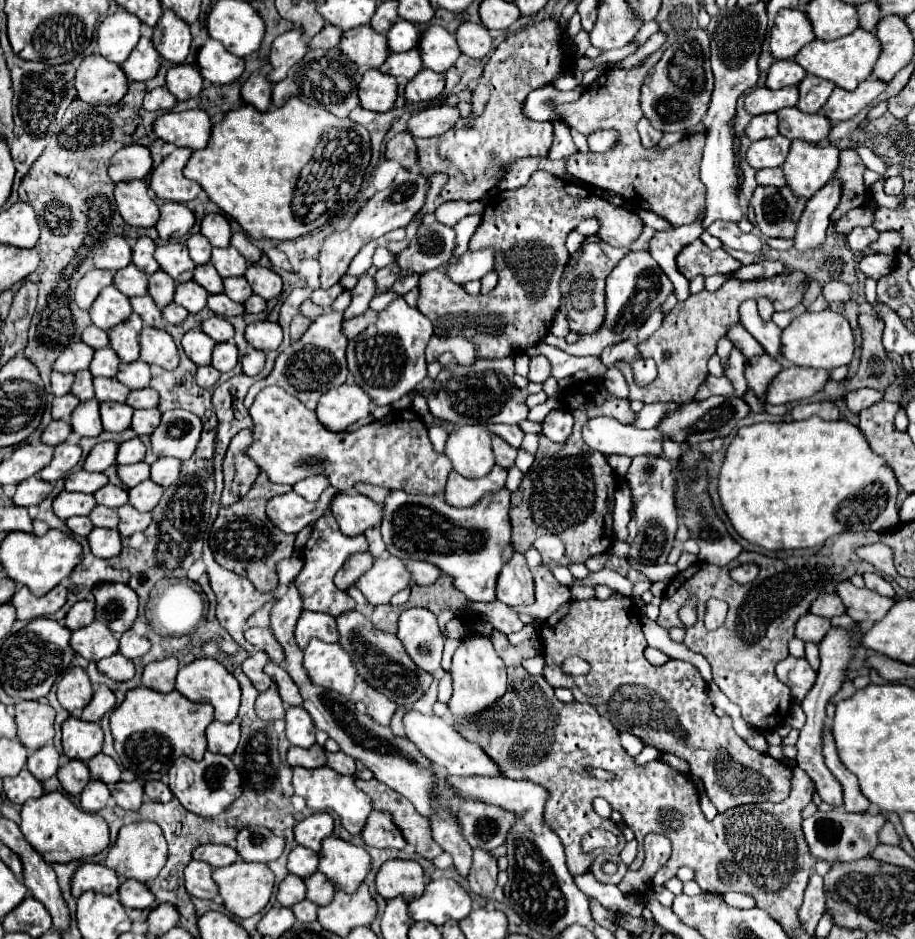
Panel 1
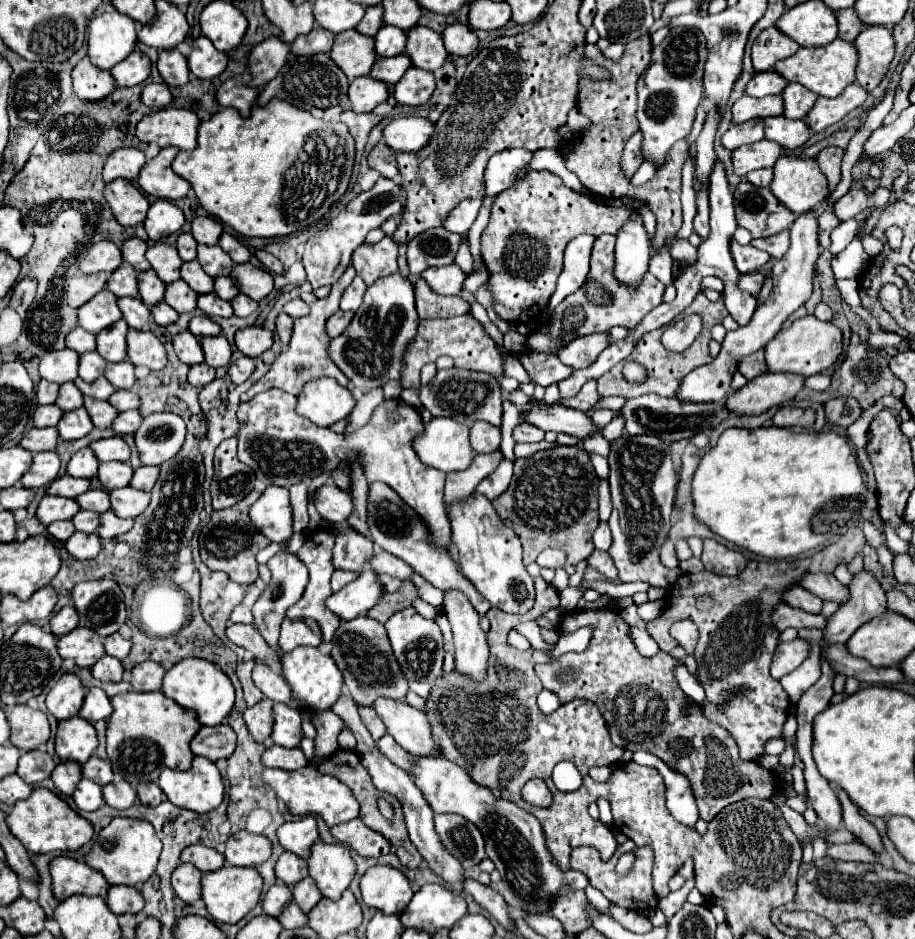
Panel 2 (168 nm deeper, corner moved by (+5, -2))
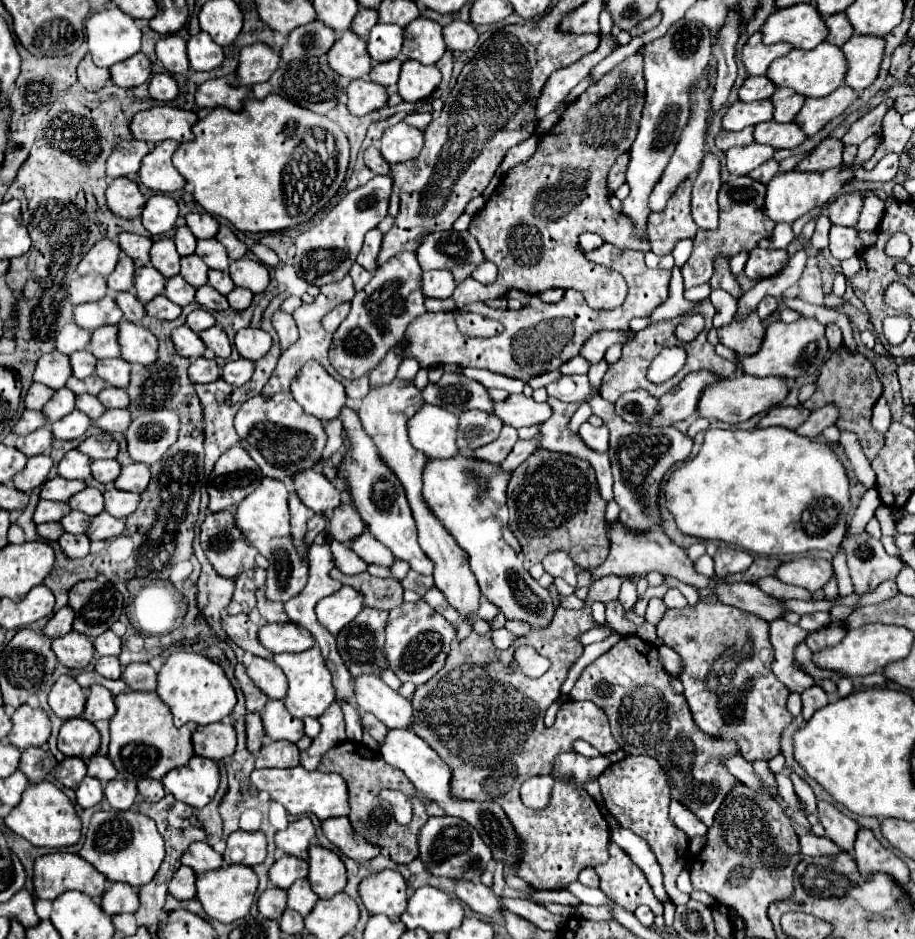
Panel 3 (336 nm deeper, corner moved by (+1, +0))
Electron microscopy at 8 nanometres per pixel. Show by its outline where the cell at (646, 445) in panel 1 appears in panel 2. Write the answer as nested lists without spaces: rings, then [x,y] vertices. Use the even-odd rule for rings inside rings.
[[[534,405],[526,415],[520,417],[522,421],[542,431],[570,433],[576,435],[578,439],[584,439],[586,435],[596,431],[596,425],[592,423],[590,417],[586,417],[586,413],[564,405]]]

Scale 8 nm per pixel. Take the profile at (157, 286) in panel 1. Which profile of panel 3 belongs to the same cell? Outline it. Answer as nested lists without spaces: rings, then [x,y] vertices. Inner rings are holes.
[[[152,265],[148,267],[138,267],[136,269],[136,277],[134,277],[134,287],[136,287],[136,295],[138,299],[146,305],[148,301],[152,301],[154,297],[162,295],[166,289],[166,279],[160,271],[156,271]]]

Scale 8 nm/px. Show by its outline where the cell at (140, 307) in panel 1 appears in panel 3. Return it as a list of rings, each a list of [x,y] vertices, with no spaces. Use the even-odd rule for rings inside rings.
[[[116,293],[116,303],[124,313],[124,319],[130,323],[140,323],[146,315],[146,307],[134,293]]]

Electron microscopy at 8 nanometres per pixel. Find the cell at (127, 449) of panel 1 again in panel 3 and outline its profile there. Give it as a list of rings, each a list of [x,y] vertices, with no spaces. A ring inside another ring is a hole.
[[[98,433],[98,435],[90,435],[88,439],[84,439],[78,445],[78,451],[86,453],[90,459],[116,459],[120,445],[118,441],[112,439],[112,435]]]

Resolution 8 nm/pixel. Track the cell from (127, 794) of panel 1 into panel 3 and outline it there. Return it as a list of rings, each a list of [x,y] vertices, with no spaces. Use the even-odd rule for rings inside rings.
[[[112,779],[104,785],[106,801],[110,803],[112,809],[118,809],[118,811],[130,809],[136,801],[136,795],[138,795],[138,789],[136,789],[136,783],[132,783],[132,781]]]

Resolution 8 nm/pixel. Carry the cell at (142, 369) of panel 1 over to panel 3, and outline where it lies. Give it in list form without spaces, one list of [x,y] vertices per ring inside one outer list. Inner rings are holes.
[[[100,359],[96,365],[96,375],[100,375],[110,387],[126,389],[130,385],[130,363],[124,359]]]

